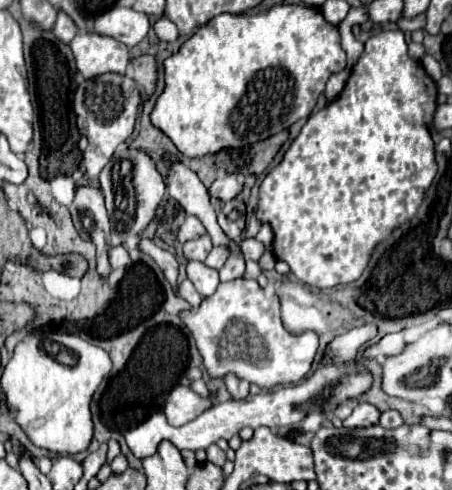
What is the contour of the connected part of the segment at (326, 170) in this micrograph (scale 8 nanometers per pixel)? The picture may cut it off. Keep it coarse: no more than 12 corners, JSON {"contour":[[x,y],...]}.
{"contour":[[366,41],[260,185],[306,285],[360,277],[436,175],[436,83]]}

